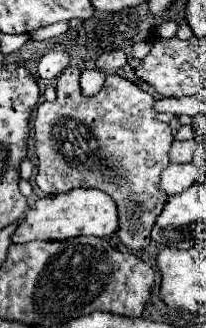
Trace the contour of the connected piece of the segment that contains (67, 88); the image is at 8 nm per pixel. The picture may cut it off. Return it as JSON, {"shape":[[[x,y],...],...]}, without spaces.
{"shape":[[[67,67],[57,83],[57,99],[53,103],[41,103],[37,107],[35,117],[35,147],[39,157],[39,171],[37,171],[37,187],[47,195],[69,193],[77,187],[95,187],[109,193],[121,213],[119,219],[119,239],[129,249],[141,251],[151,243],[149,231],[155,223],[155,217],[161,213],[163,205],[167,203],[165,193],[159,193],[159,175],[169,165],[169,149],[171,149],[171,127],[167,123],[159,123],[155,119],[155,111],[151,105],[155,99],[139,89],[135,83],[119,77],[107,75],[103,89],[95,97],[83,97],[79,89],[79,75],[77,67]]]}

